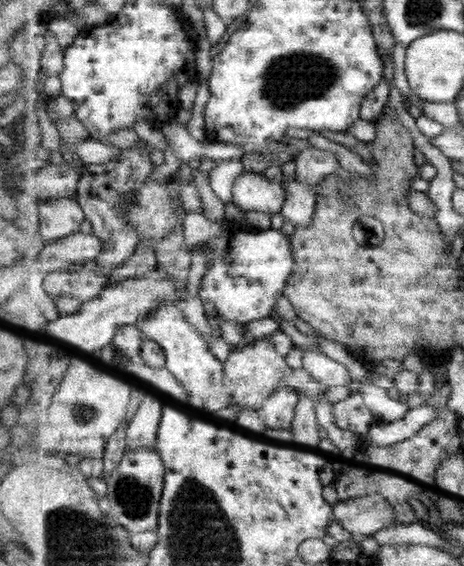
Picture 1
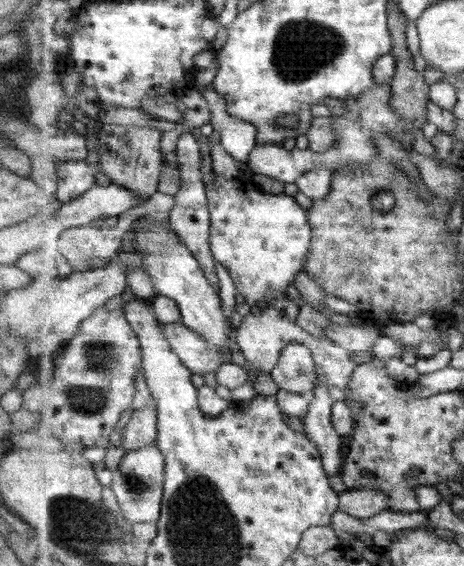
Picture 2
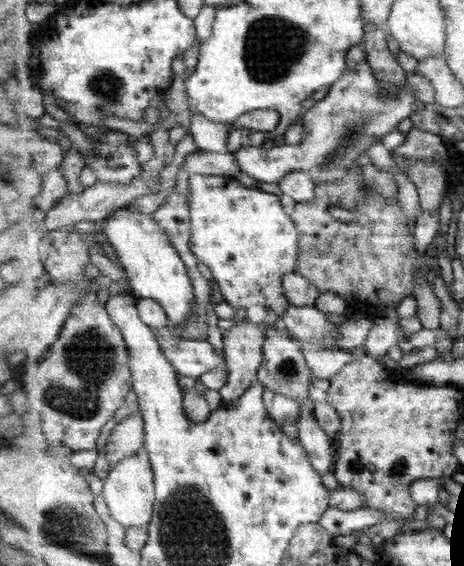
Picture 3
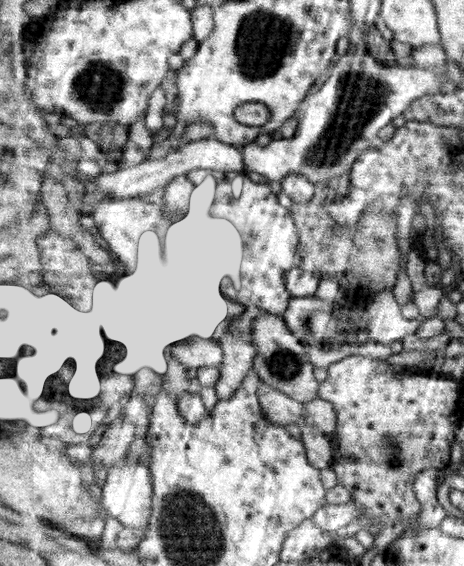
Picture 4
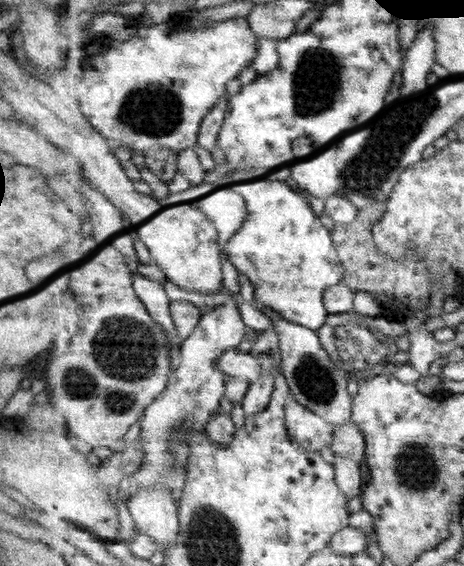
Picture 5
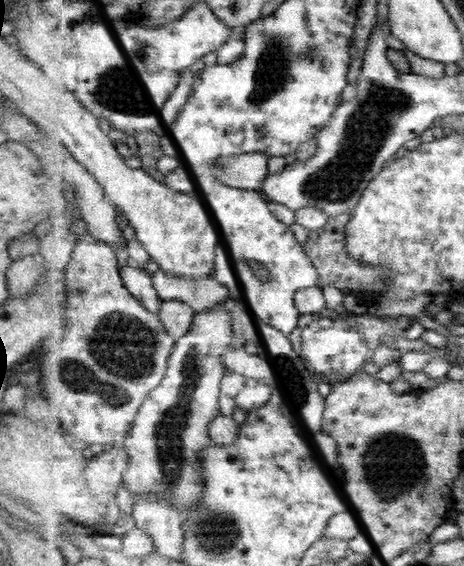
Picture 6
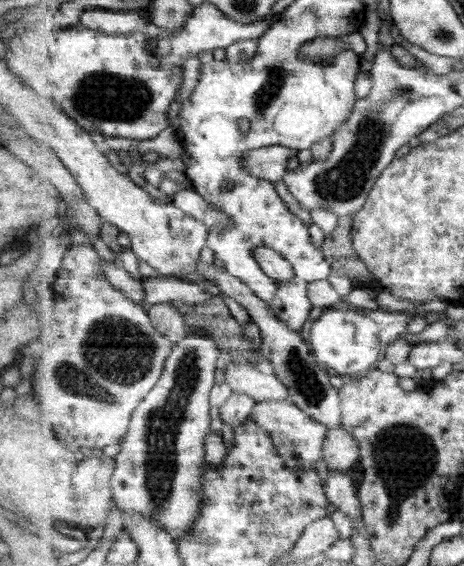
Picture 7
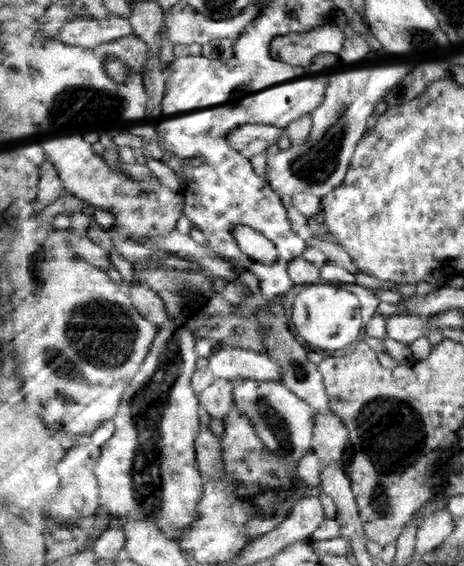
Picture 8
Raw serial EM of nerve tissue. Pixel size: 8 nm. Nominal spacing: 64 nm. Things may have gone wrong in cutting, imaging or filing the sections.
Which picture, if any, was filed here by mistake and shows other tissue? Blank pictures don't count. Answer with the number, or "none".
none

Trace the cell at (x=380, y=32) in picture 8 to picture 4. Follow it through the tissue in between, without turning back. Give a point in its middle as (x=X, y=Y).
(x=406, y=9)

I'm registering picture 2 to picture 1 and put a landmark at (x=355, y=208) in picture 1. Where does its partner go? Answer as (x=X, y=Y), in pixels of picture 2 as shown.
(x=368, y=176)

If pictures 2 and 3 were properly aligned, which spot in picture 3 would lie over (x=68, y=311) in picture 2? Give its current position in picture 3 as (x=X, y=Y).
(x=52, y=315)

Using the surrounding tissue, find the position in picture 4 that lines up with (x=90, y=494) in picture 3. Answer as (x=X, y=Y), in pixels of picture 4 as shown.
(x=87, y=488)

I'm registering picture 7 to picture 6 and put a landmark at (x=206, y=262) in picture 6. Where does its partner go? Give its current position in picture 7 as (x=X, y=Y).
(x=194, y=268)

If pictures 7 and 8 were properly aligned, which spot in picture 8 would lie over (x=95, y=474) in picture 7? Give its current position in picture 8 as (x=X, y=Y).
(x=82, y=461)

